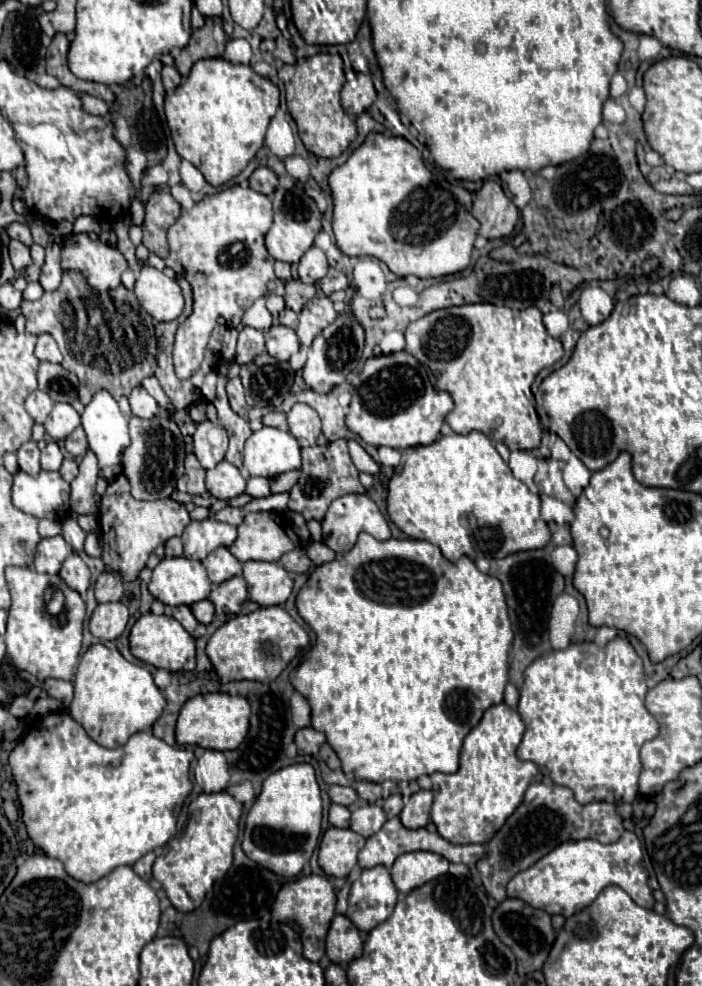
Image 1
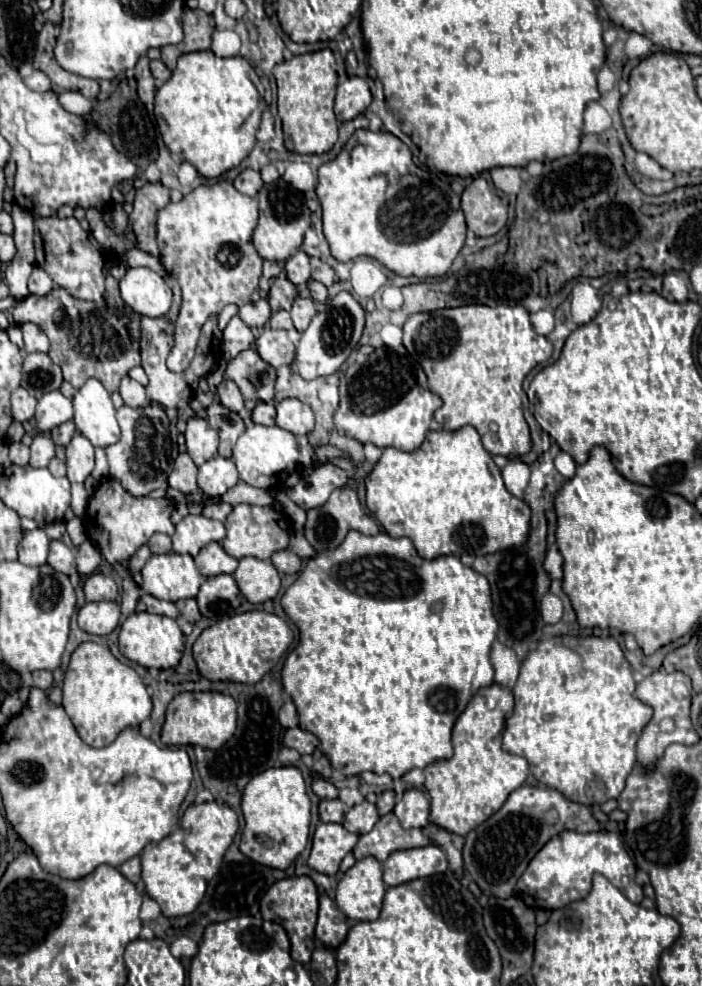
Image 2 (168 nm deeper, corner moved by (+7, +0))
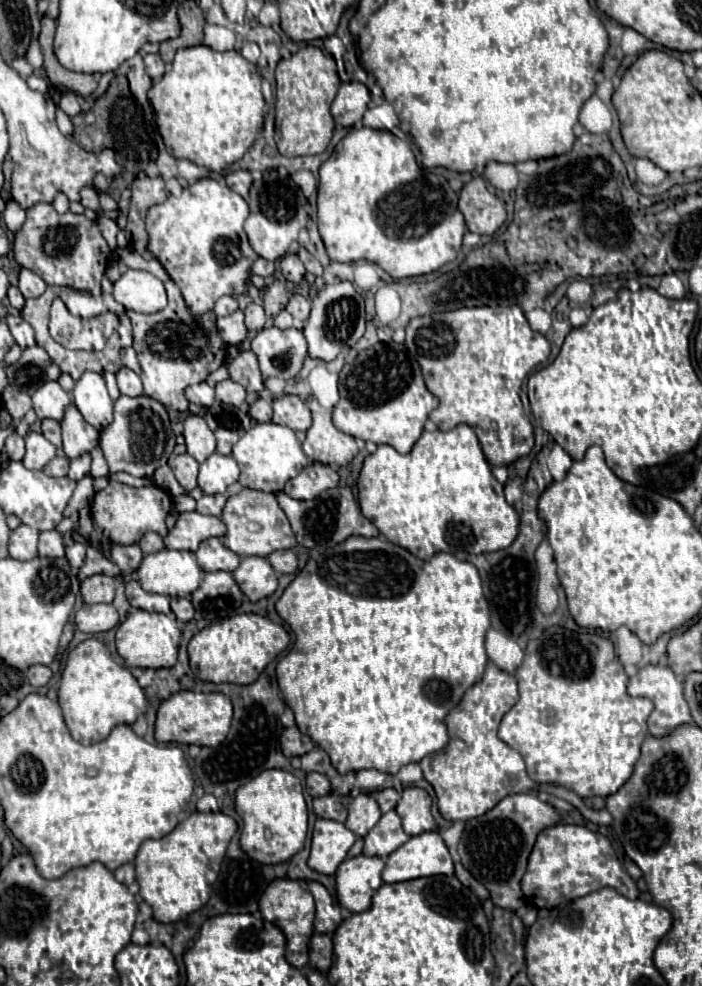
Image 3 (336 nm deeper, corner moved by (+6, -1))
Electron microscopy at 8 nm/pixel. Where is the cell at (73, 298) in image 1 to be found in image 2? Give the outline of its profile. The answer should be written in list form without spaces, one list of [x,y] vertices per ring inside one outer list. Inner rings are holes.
[[[115,280],[113,304],[105,306],[105,302],[83,302],[73,298],[67,290],[53,288],[47,296],[33,296],[19,300],[13,310],[13,320],[17,324],[33,322],[45,330],[51,340],[51,360],[61,366],[63,378],[71,382],[75,390],[79,390],[89,378],[97,378],[109,394],[119,390],[119,382],[133,366],[139,366],[139,320],[141,316],[133,312],[127,304],[123,304],[119,296],[119,282]],[[61,310],[63,320],[55,322],[53,312]]]

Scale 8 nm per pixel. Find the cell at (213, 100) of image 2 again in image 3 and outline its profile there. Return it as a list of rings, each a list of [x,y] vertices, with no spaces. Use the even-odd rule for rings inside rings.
[[[206,45],[178,49],[174,63],[166,75],[148,91],[148,99],[156,113],[156,127],[166,143],[166,149],[176,159],[188,159],[208,171],[222,171],[252,147],[256,133],[264,121],[264,97],[256,65],[248,63],[238,51],[218,53]]]

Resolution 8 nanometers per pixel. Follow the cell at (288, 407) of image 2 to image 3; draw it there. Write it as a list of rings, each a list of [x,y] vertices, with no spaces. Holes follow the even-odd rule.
[[[282,395],[274,399],[274,415],[272,423],[286,425],[294,431],[306,431],[312,423],[308,405],[296,395]]]

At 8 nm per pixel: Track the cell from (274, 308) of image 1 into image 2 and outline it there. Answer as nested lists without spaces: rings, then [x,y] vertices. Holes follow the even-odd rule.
[[[265,298],[259,302],[247,302],[239,308],[239,318],[251,328],[263,328],[271,318],[271,308]]]

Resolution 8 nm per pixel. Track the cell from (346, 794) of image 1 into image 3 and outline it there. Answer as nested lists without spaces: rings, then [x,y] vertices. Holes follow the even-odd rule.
[[[308,773],[308,777],[306,777],[306,791],[312,797],[328,795],[330,793],[330,781],[328,781],[328,777],[322,775],[322,773]]]

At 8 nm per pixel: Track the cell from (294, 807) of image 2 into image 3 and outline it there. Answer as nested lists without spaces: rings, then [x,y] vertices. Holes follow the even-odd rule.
[[[266,769],[258,777],[250,779],[236,791],[236,813],[242,817],[244,829],[240,833],[240,847],[244,849],[246,855],[252,859],[258,859],[260,863],[284,863],[304,847],[306,831],[308,831],[308,811],[306,811],[306,801],[302,795],[302,785],[300,779],[294,777],[288,771],[282,769]]]

